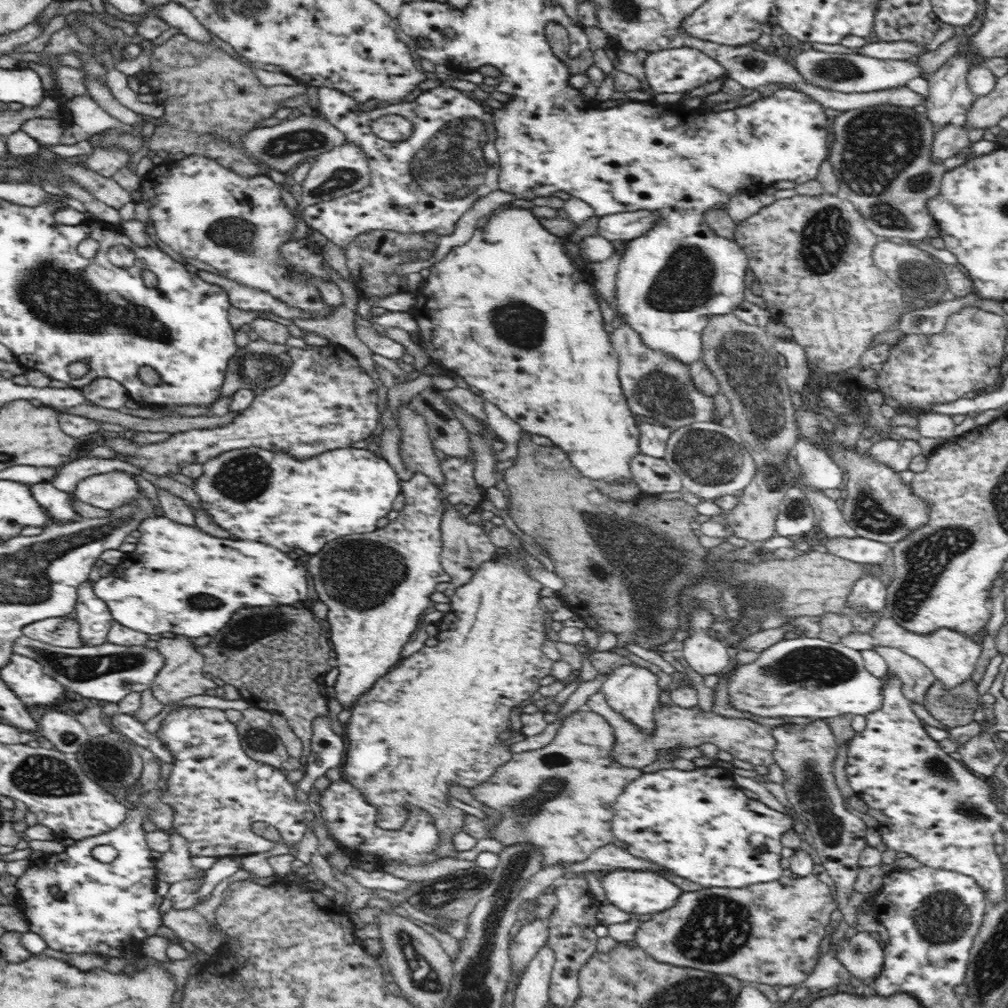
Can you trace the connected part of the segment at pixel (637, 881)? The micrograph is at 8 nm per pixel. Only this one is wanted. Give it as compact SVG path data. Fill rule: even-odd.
M616 869L600 878L608 900L628 914L656 914L668 911L683 894L683 890L669 881L664 874L652 871Z

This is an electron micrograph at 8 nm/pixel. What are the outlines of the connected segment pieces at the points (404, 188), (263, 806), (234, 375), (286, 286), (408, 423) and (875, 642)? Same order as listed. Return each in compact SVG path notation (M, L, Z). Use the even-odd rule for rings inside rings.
M324 86L320 87L317 93L319 102L316 108L318 112L322 112L319 114L344 133L344 140L360 145L361 151L368 158L372 174L371 184L367 188L334 200L318 202L303 211L303 219L308 227L324 234L327 240L336 246L345 250L345 246L355 237L369 231L392 230L406 234L432 232L437 235L451 235L456 228L456 222L472 208L473 202L488 196L494 190L499 190L501 165L496 149L494 115L482 102L472 100L474 97L470 94L464 96L464 92L454 88L434 88L423 91L411 102L403 101L400 104L376 107L370 111L360 111L360 102L340 90ZM386 114L405 116L413 124L412 134L403 141L385 141L376 136L370 124L372 120L382 118Z
M176 706L161 721L157 737L167 746L173 757L172 772L158 788L162 802L173 811L176 833L188 841L191 856L235 857L270 850L274 843L252 832L254 821L268 822L278 830L283 842L291 850L298 847L306 832L306 806L295 799L295 785L279 769L249 757L240 742L236 724L226 718L224 710Z
M260 338L250 341L245 347L238 347L236 354L228 360L224 384L220 388L218 398L231 396L241 388L252 389L258 392L272 388L273 385L280 384L289 363L288 345L269 343Z
M187 156L183 160L170 159L155 165L143 178L139 191L150 213L149 224L154 227L156 236L174 252L182 254L184 258L205 262L210 268L220 270L231 281L268 292L290 307L308 311L308 318L324 318L336 310L320 299L314 283L296 283L296 280L289 278L287 272L293 267L280 255L278 247L290 241L290 235L296 231L296 218L281 198L281 185L273 182L267 174L261 173L246 179L230 169L220 167L218 162L210 158Z
M409 402L398 408L398 424L402 430L400 457L414 473L422 473L434 485L443 485L444 475L440 459L434 454L433 442L428 437L428 424L423 416L411 410Z
M888 615L880 618L874 625L872 632L853 631L848 636L844 636L840 643L856 651L871 650L875 647L896 648L898 651L905 652L906 655L922 662L947 690L954 689L956 685L971 678L983 650L979 638L968 637L966 634L948 628L942 628L932 634L910 632L902 628L897 621Z

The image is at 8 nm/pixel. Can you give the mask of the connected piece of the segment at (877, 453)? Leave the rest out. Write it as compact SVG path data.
M874 439L868 453L874 461L902 472L909 468L913 458L921 454L921 448L918 441L913 439Z

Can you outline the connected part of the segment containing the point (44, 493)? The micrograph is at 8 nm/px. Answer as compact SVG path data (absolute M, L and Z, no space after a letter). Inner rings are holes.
M50 481L30 484L30 491L36 502L48 512L52 521L74 523L82 518L73 507L73 502L78 498L73 493L62 492Z

